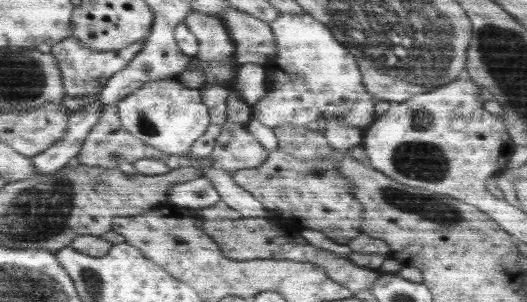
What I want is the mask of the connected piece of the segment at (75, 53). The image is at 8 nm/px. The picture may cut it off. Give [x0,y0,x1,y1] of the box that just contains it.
[50,36,146,98]

